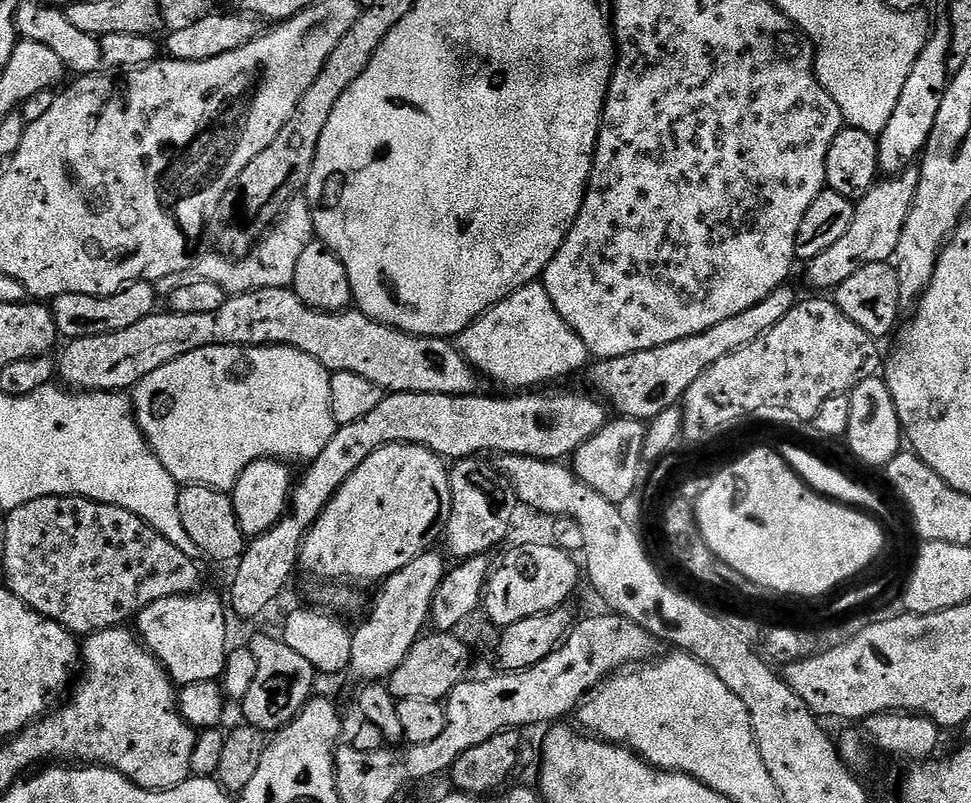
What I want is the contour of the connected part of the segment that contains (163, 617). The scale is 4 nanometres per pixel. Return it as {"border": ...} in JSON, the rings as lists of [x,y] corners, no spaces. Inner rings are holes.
{"border":[[[204,591],[162,598],[137,612],[134,617],[134,628],[140,643],[160,661],[161,666],[180,686],[190,682],[219,681],[224,675],[224,663],[228,661],[230,616],[225,601],[220,601],[219,591]]]}

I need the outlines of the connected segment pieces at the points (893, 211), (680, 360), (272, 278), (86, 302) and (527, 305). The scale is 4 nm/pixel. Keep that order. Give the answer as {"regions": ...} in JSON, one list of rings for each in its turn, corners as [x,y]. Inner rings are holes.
{"regions":[[[[896,178],[881,179],[872,189],[854,204],[854,218],[850,222],[850,230],[834,242],[834,246],[826,246],[822,254],[807,261],[808,280],[816,288],[835,290],[839,284],[846,282],[850,274],[858,274],[862,266],[886,264],[895,257],[898,250],[898,238],[902,238],[902,226],[906,226],[907,207],[900,208],[900,200],[907,201],[909,189],[900,188],[901,181]]],[[[788,282],[781,284],[769,296],[762,298],[762,302],[750,306],[750,310],[742,310],[742,314],[726,318],[726,322],[718,322],[718,326],[710,326],[710,330],[702,330],[702,334],[613,360],[597,359],[596,365],[593,363],[587,369],[588,380],[593,384],[591,387],[615,411],[617,408],[621,417],[651,422],[658,414],[662,414],[662,410],[677,407],[683,401],[686,390],[690,390],[696,379],[707,368],[714,366],[718,358],[726,358],[726,354],[742,350],[742,346],[750,346],[754,338],[762,338],[766,330],[778,326],[778,322],[782,322],[782,318],[786,318],[786,314],[790,314],[790,310],[798,303],[798,295],[790,285]]],[[[293,203],[290,211],[277,219],[271,231],[247,256],[231,260],[220,254],[213,255],[207,275],[227,294],[263,288],[291,288],[294,270],[298,267],[298,257],[302,255],[302,250],[306,250],[306,246],[310,246],[315,236],[314,218],[309,213],[307,203]]],[[[138,280],[115,292],[113,296],[91,296],[90,294],[62,294],[51,301],[52,317],[56,331],[68,340],[90,338],[94,334],[110,334],[114,330],[126,330],[134,322],[142,322],[150,313],[157,311],[156,292],[151,283]]],[[[533,282],[510,294],[502,302],[498,302],[489,312],[477,318],[471,326],[458,337],[460,353],[469,360],[477,373],[485,377],[493,376],[508,390],[532,390],[544,386],[547,380],[556,380],[559,376],[568,376],[583,369],[589,363],[590,353],[586,350],[586,342],[578,338],[578,334],[554,310],[554,302],[550,302],[550,294],[546,294],[543,283]]]]}

